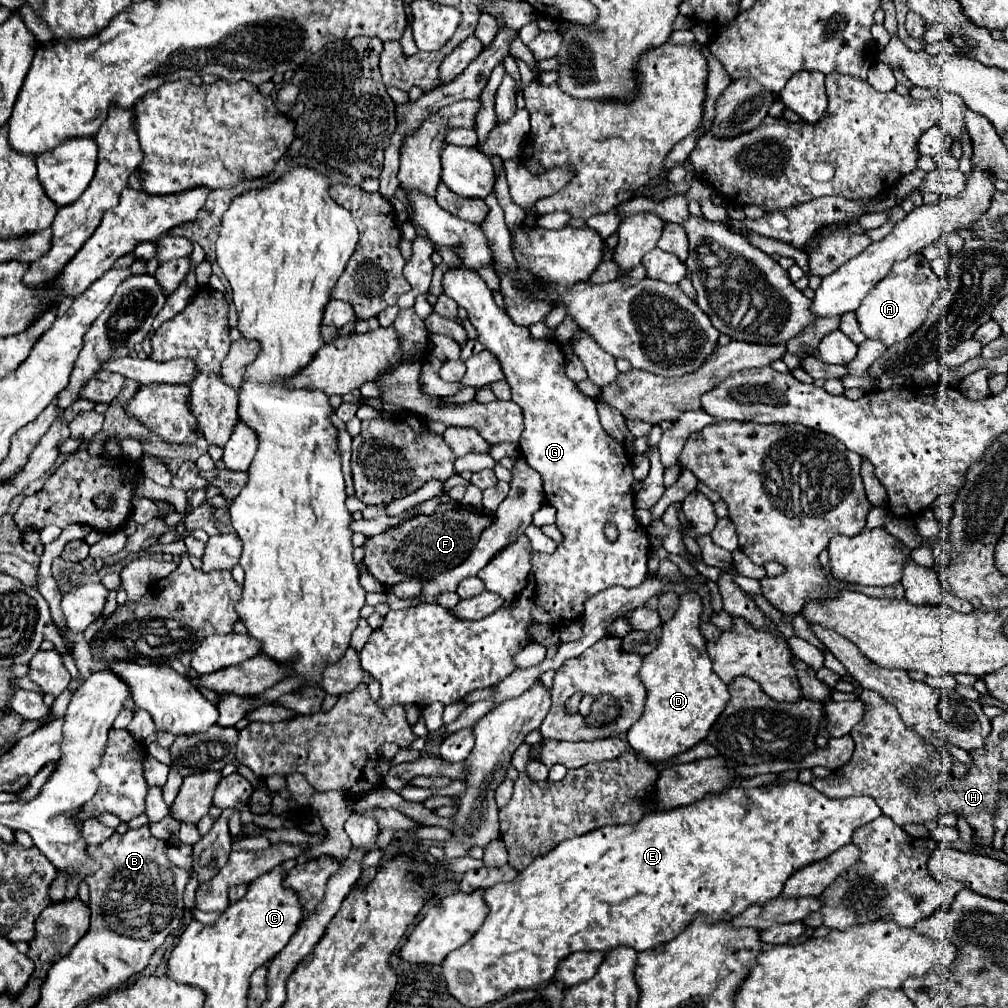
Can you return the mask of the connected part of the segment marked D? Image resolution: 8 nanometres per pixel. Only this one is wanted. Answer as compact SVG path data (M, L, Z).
M687 592L685 596L681 596L681 606L675 618L663 624L663 636L659 646L651 654L643 656L641 680L647 688L647 702L643 716L635 722L635 726L629 728L627 742L635 752L639 752L643 758L647 758L653 764L665 764L675 756L679 756L683 750L689 750L701 740L705 740L709 728L713 726L713 722L719 718L719 714L725 710L729 702L727 684L711 670L711 660L705 648L707 640L699 632L699 614L701 614L699 594Z

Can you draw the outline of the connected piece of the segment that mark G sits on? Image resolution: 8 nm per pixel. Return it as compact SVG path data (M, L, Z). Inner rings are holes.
M443 268L443 290L467 310L471 324L479 332L479 342L489 352L493 352L503 366L505 380L511 386L511 400L521 406L525 418L525 430L519 438L521 454L529 462L529 466L543 476L545 496L549 504L557 508L555 526L563 534L563 542L557 544L557 550L553 554L533 552L531 572L527 574L527 586L523 588L523 592L517 596L517 600L513 600L509 608L501 606L483 620L457 620L447 612L447 608L439 604L417 604L407 610L391 610L385 616L383 626L373 630L369 642L359 654L361 668L381 684L381 708L389 708L395 704L429 706L433 702L441 702L447 706L457 702L459 696L465 696L473 690L495 686L517 668L513 658L517 652L531 644L529 628L533 628L535 624L557 628L563 622L581 618L585 600L605 588L639 586L647 576L647 560L651 552L649 534L633 516L635 496L631 492L631 460L623 452L623 446L613 442L613 438L603 430L597 416L595 400L581 394L575 382L565 376L565 356L559 344L549 340L533 340L525 326L513 324L507 312L495 304L491 290L481 280L481 276L477 276L475 270ZM607 522L613 522L617 526L617 542L609 542L605 538L603 526Z

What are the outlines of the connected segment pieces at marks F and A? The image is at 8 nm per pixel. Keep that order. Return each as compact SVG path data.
M457 506L449 512L439 512L433 516L415 516L397 528L391 528L379 536L365 542L365 564L367 572L373 574L383 586L393 586L403 580L427 582L447 568L461 564L475 548L481 532L491 524L485 514L471 512Z
M923 254L895 262L891 272L861 300L861 306L855 310L859 328L867 338L877 338L887 346L905 340L923 324L929 306L939 298L941 286L943 282L937 278L931 262Z

